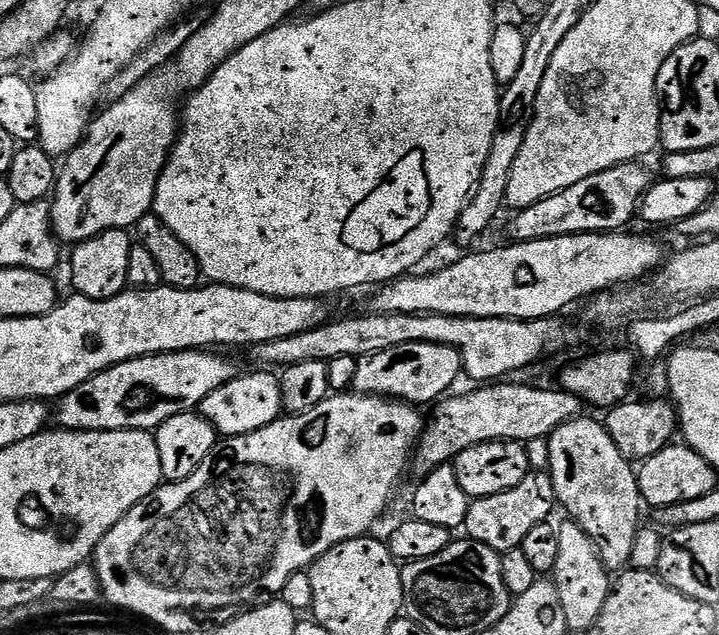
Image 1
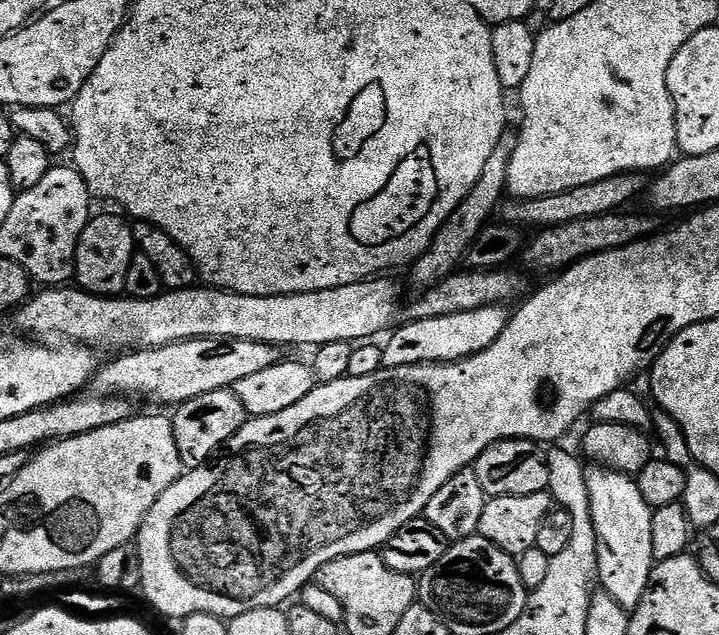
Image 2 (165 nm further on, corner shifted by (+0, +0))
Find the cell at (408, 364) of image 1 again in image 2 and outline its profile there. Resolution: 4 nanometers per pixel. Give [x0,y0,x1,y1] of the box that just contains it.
[383,304,510,367]

